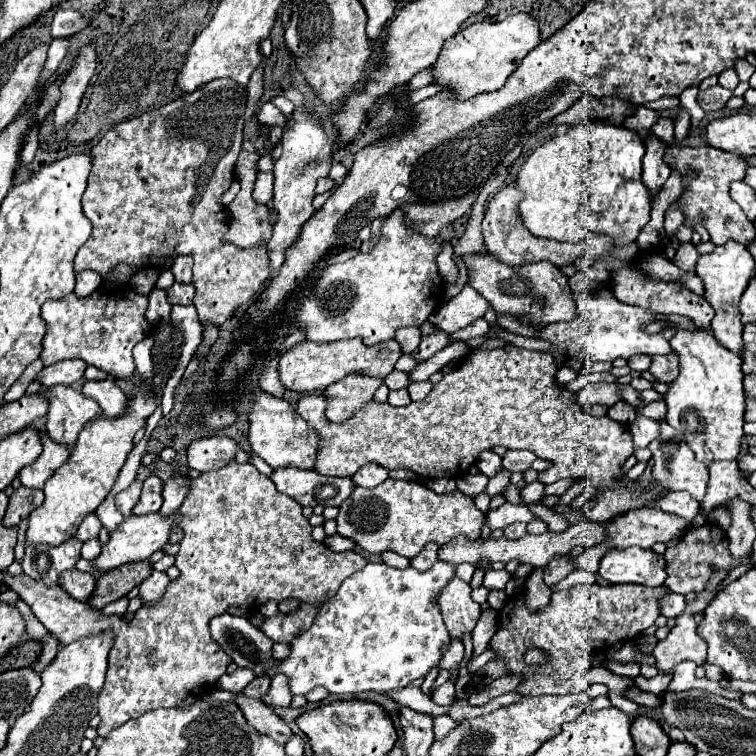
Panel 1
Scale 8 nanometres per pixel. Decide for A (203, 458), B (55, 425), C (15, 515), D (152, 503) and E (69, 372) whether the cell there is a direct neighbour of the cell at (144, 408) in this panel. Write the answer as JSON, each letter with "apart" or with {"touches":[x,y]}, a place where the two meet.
{"A":"apart","B":{"touches":[82,428]},"C":{"touches":[39,505]},"D":"apart","E":"apart"}

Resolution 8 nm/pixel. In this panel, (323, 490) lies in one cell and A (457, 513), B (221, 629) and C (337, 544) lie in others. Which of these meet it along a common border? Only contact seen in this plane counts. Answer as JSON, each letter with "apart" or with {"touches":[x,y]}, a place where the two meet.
{"A":{"touches":[348,498]},"B":"apart","C":"apart"}

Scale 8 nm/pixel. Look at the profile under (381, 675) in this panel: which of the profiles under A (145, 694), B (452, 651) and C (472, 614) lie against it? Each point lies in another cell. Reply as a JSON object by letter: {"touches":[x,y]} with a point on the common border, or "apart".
{"A":{"touches":[341,584]},"B":{"touches":[442,654]},"C":{"touches":[440,610]}}

